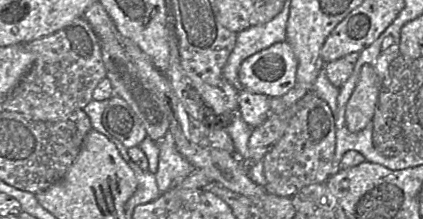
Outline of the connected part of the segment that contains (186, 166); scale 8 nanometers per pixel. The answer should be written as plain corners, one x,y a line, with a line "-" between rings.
170,131
160,141
159,150
155,178
159,191
165,193
196,169
179,153

